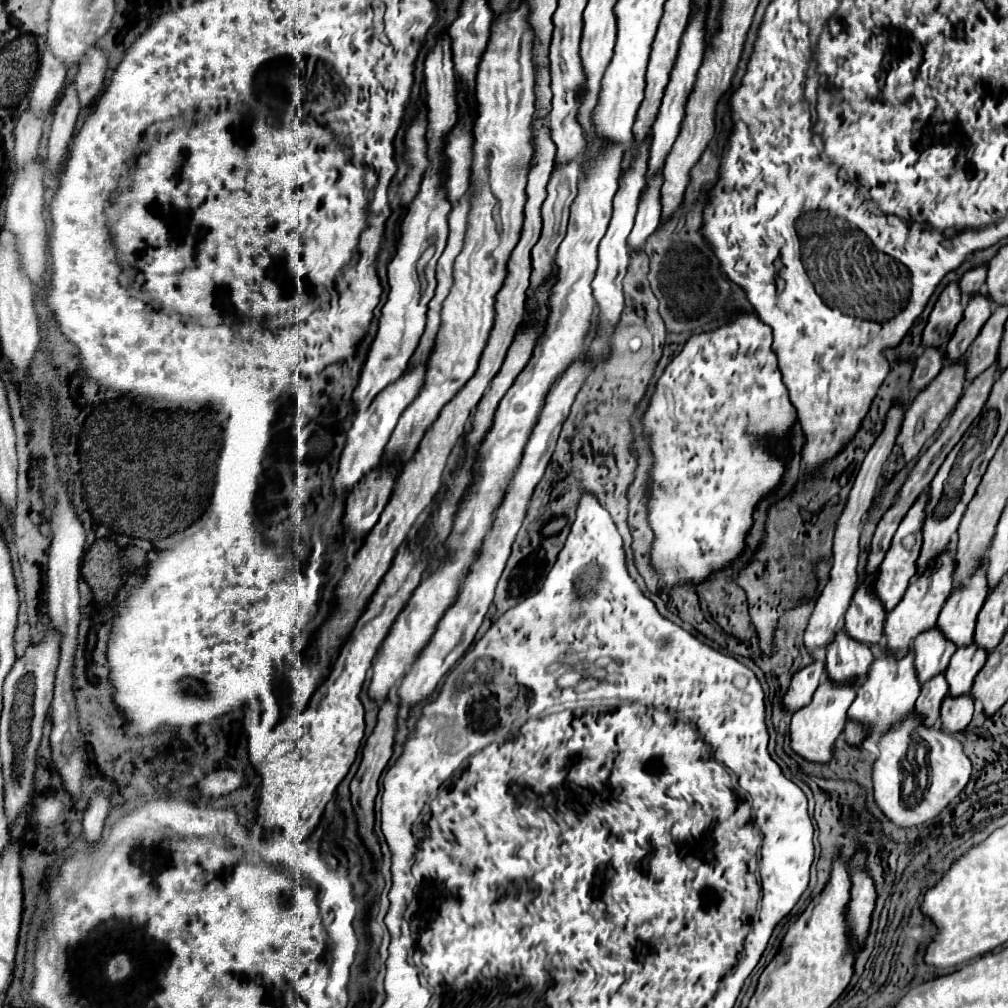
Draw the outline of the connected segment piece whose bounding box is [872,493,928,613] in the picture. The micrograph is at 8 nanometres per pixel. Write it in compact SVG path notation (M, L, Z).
M922 493L916 503L910 507L910 511L906 513L906 517L902 519L902 523L898 525L898 531L892 539L892 545L884 557L884 561L878 567L876 579L874 579L874 595L880 599L884 611L892 611L892 607L896 607L896 603L900 603L900 599L904 597L904 591L908 589L910 579L916 575L916 557L920 555L920 543L922 543L922 523L924 523L924 507L928 503L928 495Z

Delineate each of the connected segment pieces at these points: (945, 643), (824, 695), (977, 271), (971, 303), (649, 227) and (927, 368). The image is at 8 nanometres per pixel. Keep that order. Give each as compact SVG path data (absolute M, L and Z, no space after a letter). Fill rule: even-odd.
M938 629L918 635L914 643L914 669L918 683L926 683L934 675L944 673L954 651L956 647Z
M828 679L824 683L820 683L820 687L816 689L816 693L812 697L812 703L792 715L792 723L790 723L790 747L792 747L792 751L806 761L820 763L820 765L828 763L832 759L834 743L840 737L840 733L844 731L846 711L852 705L854 697L856 697L856 691L850 683L836 685Z
M980 265L980 267L974 267L970 271L966 271L960 279L960 289L962 289L962 295L964 297L970 297L972 293L980 293L984 291L984 279L986 279L986 273L988 273L988 265Z
M980 293L968 299L964 317L946 345L946 355L950 357L950 361L966 355L966 349L976 339L976 335L980 333L980 329L984 327L990 315L992 315L992 299L988 299L988 295Z
M658 173L648 181L648 187L640 197L636 223L632 233L628 235L628 247L632 251L644 249L646 239L656 231L660 223L660 185L662 185L662 175Z
M926 347L922 355L916 359L914 373L912 373L912 385L916 391L922 391L942 369L944 353L936 347Z

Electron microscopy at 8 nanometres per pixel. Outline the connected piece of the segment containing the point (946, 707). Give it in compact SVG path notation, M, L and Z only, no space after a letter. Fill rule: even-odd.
M968 695L954 697L954 699L946 697L940 711L940 727L948 729L950 733L966 731L966 727L970 725L972 713L974 713L974 703Z

